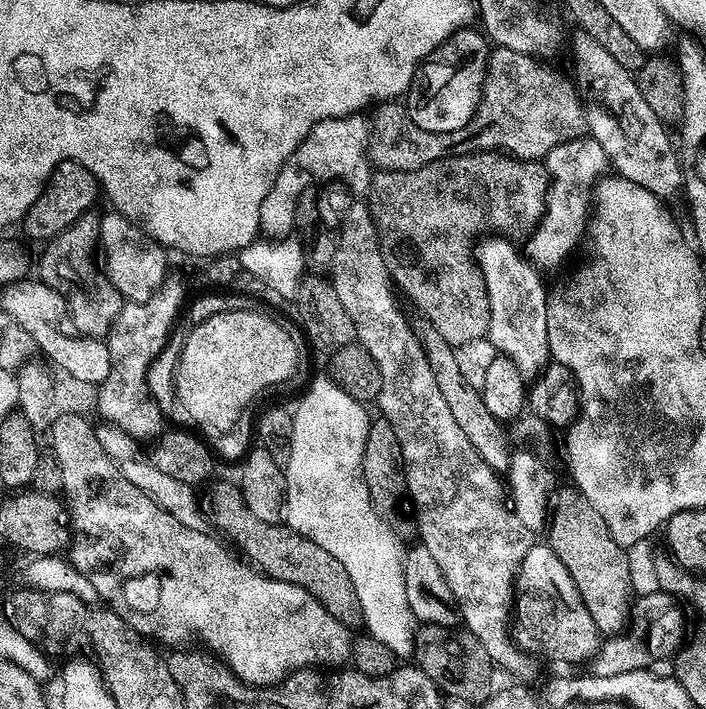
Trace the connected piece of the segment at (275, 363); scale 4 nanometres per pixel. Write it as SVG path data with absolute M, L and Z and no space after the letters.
M253 310L251 312L223 312L222 314L214 314L214 318L206 318L206 322L195 325L189 331L185 344L182 346L180 359L176 364L175 372L175 391L176 398L184 408L185 414L189 415L192 419L192 424L197 429L205 428L208 434L215 434L217 432L225 432L230 430L230 426L234 426L234 422L238 422L238 418L242 418L242 414L249 411L253 406L252 399L255 396L263 394L267 388L272 388L275 384L284 384L296 372L296 367L300 364L300 352L296 349L296 340L279 324L276 320L271 320L264 312Z

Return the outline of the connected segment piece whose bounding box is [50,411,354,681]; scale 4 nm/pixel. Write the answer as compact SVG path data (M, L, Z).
M61 411L52 423L50 429L51 436L52 448L50 448L50 452L51 455L55 456L58 466L62 466L62 486L64 487L62 496L66 501L72 531L70 547L66 552L67 559L81 574L86 578L90 578L90 582L94 585L94 590L98 590L101 601L111 611L117 612L140 637L151 638L153 641L155 641L154 639L161 640L164 644L170 644L168 646L176 646L181 643L179 640L188 642L192 640L190 639L191 636L197 636L195 639L200 641L205 648L211 649L215 647L220 649L220 652L227 656L228 661L232 662L233 667L242 676L248 677L248 680L275 680L281 674L295 672L309 666L324 666L320 664L344 666L351 661L354 636L345 624L338 622L338 618L331 616L311 594L306 590L302 590L302 586L294 586L285 580L272 580L262 572L253 570L247 563L244 563L244 565L240 561L235 560L214 537L208 536L209 533L207 531L190 530L190 526L182 526L182 522L178 522L178 518L174 518L171 514L166 514L166 510L162 510L162 506L154 506L154 502L150 502L147 494L143 493L138 487L132 486L120 473L118 465L106 454L106 450L102 450L102 446L96 437L96 428L86 417L79 416L76 412Z

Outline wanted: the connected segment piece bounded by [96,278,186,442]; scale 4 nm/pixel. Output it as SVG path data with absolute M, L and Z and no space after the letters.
M165 279L149 300L124 302L106 335L110 372L98 386L97 392L100 393L96 396L96 404L100 407L99 419L113 424L139 442L155 441L166 428L166 417L148 388L147 376L151 364L173 332L176 315L181 315L186 304L183 282L172 279Z

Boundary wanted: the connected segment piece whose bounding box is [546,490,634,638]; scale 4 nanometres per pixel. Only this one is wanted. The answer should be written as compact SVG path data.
M571 491L555 497L546 528L546 542L554 554L558 554L558 562L570 570L570 578L574 578L574 586L578 586L578 594L586 610L590 610L590 618L594 618L594 626L601 637L618 636L630 623L634 603L628 554L621 544L610 538L602 514L590 506L580 491Z

